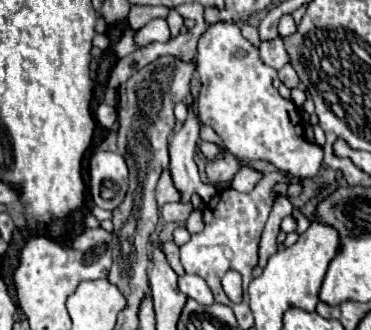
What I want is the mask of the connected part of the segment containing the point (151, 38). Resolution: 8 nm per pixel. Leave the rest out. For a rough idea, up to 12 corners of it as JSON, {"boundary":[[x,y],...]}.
{"boundary":[[150,20],[136,32],[138,46],[168,42],[166,20]]}

